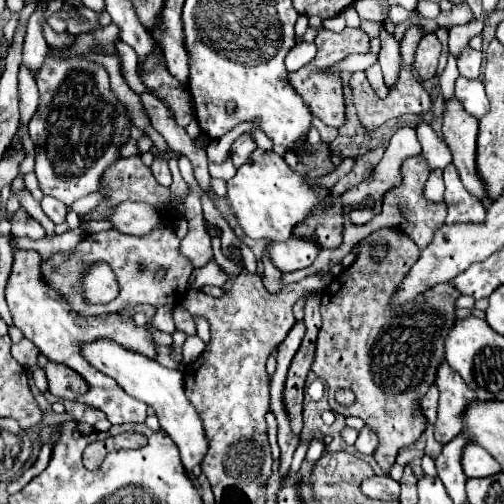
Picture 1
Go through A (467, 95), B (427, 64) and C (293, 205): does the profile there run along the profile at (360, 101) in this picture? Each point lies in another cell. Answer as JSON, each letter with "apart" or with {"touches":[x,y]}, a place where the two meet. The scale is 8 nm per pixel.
{"A":"apart","B":{"touches":[415,50]},"C":"apart"}

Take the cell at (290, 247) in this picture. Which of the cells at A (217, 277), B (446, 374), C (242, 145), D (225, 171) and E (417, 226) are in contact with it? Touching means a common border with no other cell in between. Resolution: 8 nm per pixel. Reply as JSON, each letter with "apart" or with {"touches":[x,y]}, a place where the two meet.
{"A":"apart","B":"apart","C":"apart","D":"apart","E":{"touches":[305,267]}}

